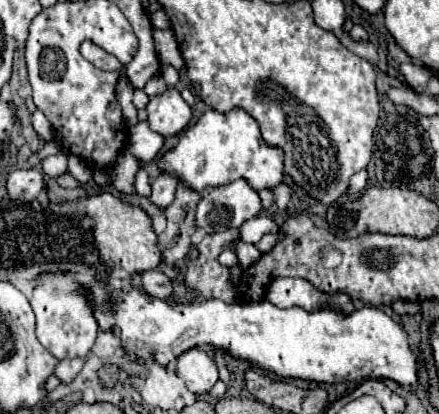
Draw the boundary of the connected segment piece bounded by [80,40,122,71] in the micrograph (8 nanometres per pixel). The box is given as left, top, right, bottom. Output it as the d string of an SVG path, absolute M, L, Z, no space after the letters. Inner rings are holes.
M85 40L81 44L80 53L87 61L91 61L95 67L105 71L117 71L122 66L116 57L107 53L107 51L103 51L101 47L93 45L89 40Z

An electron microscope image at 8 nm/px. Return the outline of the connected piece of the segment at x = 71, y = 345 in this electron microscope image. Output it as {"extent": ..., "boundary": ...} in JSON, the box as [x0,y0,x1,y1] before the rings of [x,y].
{"extent":[31,271,97,359],"boundary":[[[49,271],[39,275],[39,283],[31,291],[31,307],[37,315],[37,339],[47,347],[57,359],[65,357],[87,357],[95,345],[97,321],[93,317],[93,303],[89,291],[73,273],[67,271]]]}

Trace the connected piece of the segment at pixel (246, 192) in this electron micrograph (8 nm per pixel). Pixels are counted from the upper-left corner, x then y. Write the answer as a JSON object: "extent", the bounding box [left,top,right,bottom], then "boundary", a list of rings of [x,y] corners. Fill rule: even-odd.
{"extent":[197,179,261,233],"boundary":[[[237,179],[223,187],[209,189],[197,207],[197,227],[207,233],[239,227],[243,221],[261,213],[259,193],[245,181]]]}

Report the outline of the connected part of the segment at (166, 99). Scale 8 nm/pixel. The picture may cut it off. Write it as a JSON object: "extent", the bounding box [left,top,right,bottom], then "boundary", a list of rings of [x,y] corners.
{"extent":[147,89,191,137],"boundary":[[[167,89],[153,97],[147,105],[147,113],[149,127],[163,137],[179,135],[191,121],[191,107],[183,101],[177,89]]]}

